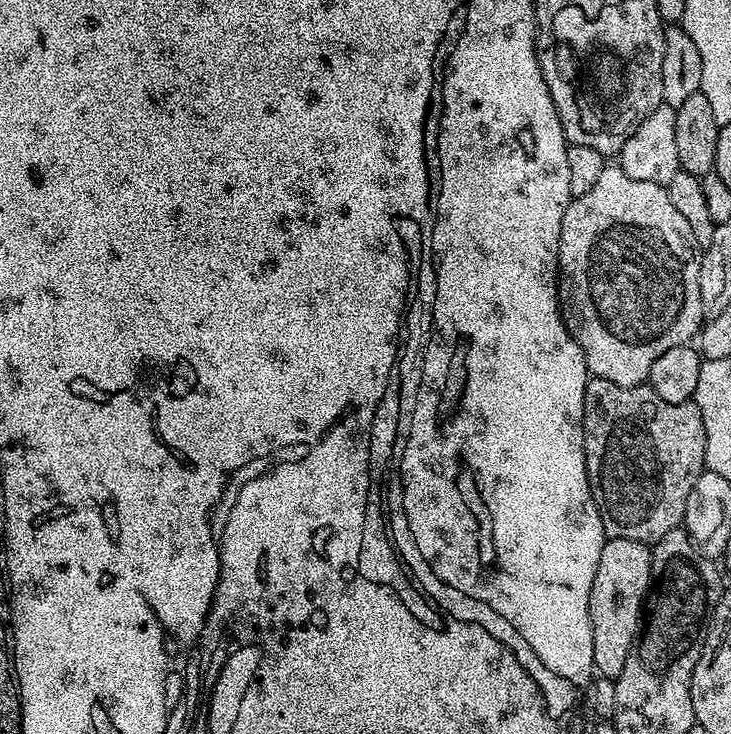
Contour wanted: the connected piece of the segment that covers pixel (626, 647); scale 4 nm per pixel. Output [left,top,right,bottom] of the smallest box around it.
[590,538,652,680]

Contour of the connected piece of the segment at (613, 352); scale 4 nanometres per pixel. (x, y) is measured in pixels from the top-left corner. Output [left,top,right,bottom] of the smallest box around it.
[558,166,706,388]

